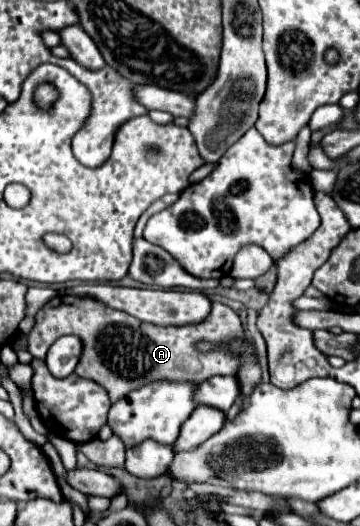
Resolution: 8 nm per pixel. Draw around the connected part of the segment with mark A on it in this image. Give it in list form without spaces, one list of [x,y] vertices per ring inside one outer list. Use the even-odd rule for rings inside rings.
[[[58,295],[54,299],[50,299],[38,313],[36,313],[36,325],[32,329],[32,333],[28,335],[28,351],[32,353],[32,357],[44,359],[46,351],[50,349],[50,345],[62,337],[62,335],[78,335],[84,343],[82,349],[82,357],[80,363],[76,365],[76,375],[84,377],[84,379],[92,379],[96,383],[100,383],[108,395],[110,401],[116,403],[120,397],[124,397],[126,393],[150,383],[150,381],[158,381],[158,379],[168,379],[168,381],[206,381],[208,377],[214,375],[232,375],[238,373],[240,369],[240,357],[230,351],[230,343],[244,339],[244,327],[240,317],[226,305],[222,303],[214,303],[212,305],[212,313],[208,315],[208,319],[200,325],[186,325],[186,327],[158,327],[152,323],[144,323],[134,319],[132,315],[124,313],[124,311],[116,311],[96,299],[90,297],[76,297],[76,295]],[[198,341],[206,341],[216,345],[216,349],[210,351],[198,351],[196,343]]]

